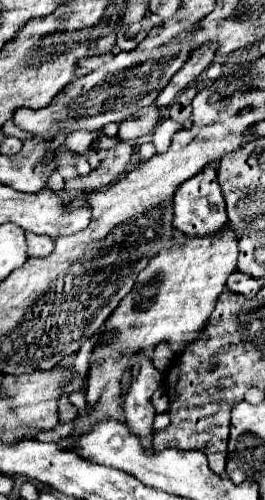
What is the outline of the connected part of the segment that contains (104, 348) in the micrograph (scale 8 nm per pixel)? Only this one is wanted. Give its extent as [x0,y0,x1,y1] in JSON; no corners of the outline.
[72,224,238,432]

